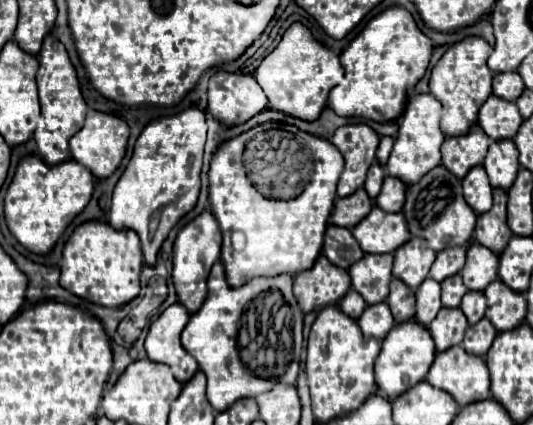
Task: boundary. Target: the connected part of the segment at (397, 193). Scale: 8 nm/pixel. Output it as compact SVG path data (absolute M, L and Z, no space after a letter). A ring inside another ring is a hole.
M384 178L384 186L382 192L376 198L376 206L382 208L384 212L400 212L404 206L404 192L406 192L406 184L398 178Z

